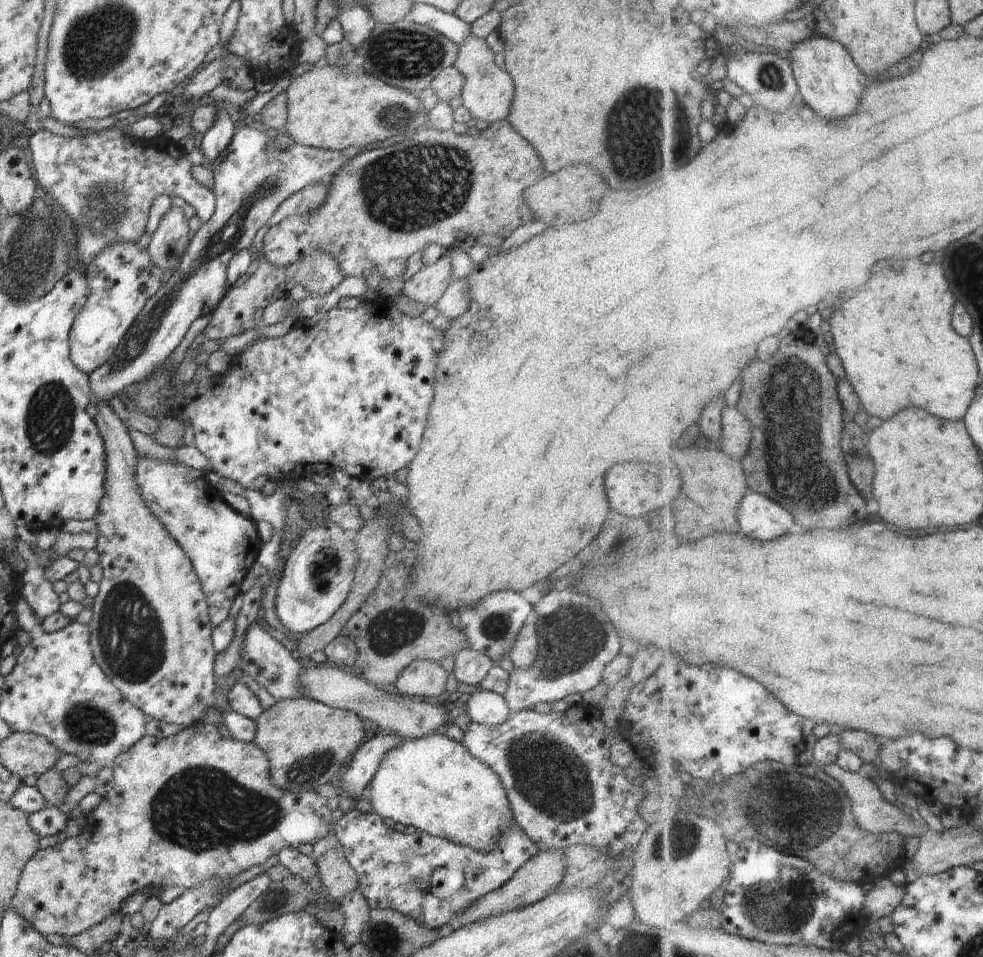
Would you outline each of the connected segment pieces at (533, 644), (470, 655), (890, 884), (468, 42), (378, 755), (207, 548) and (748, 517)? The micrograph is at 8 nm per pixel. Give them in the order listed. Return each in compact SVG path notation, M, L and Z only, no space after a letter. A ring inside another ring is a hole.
M524 625L516 635L514 644L509 648L506 658L519 669L528 668L538 656L538 633L535 625Z
M466 648L455 655L453 673L458 684L470 690L480 685L493 665L489 656Z
M890 876L876 881L866 898L867 921L893 916L904 902L905 892L906 887L895 884Z
M468 36L458 47L455 66L464 74L462 104L470 112L473 120L483 127L494 125L494 122L500 120L506 121L514 98L514 86L507 72L495 64L495 54L487 44L476 36Z
M377 734L362 744L353 754L351 762L343 768L341 778L344 782L343 795L358 798L378 772L387 752L398 747L403 740L406 738Z
M137 454L135 479L146 506L193 564L209 604L211 623L218 626L227 619L242 580L257 562L263 545L257 523L230 508L221 497L222 492L205 479L205 471Z
M752 492L740 508L742 532L752 538L778 540L796 524L796 516L764 494Z

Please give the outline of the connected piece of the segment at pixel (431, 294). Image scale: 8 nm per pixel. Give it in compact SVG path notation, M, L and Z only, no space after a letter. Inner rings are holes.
M446 250L439 260L422 266L419 272L406 281L402 294L406 295L410 301L434 306L446 292L453 278L450 252Z

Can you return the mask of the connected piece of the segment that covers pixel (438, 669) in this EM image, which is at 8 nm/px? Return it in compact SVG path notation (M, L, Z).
M416 658L393 684L400 694L411 699L444 701L448 672L439 661Z

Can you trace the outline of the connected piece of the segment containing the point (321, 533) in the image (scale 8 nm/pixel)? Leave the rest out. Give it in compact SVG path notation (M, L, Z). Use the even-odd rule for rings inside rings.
M327 518L324 526L306 526L306 533L294 549L287 550L285 556L275 599L276 614L291 632L307 633L323 625L346 600L352 588L359 554L353 535Z

